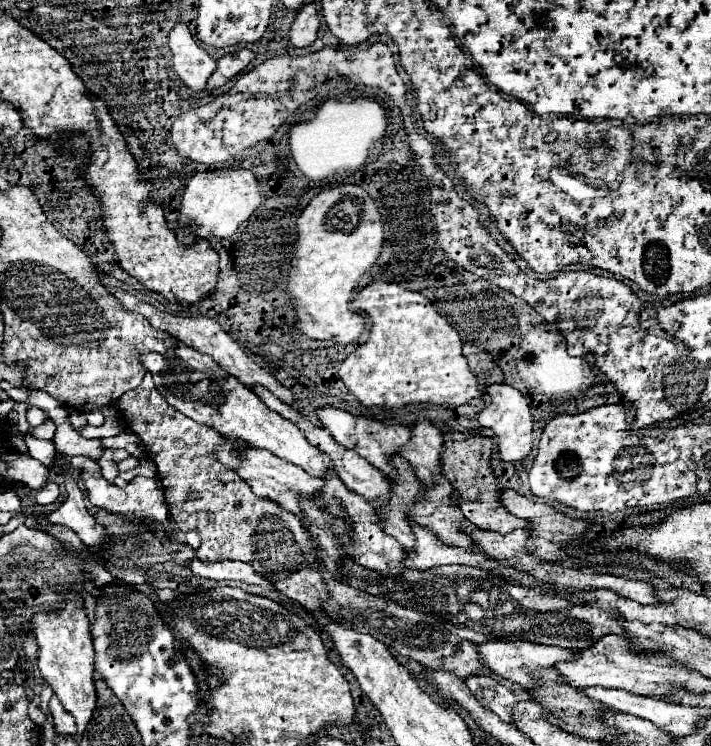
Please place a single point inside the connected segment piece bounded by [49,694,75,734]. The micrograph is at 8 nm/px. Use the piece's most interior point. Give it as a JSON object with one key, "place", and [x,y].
{"place":[64,723]}

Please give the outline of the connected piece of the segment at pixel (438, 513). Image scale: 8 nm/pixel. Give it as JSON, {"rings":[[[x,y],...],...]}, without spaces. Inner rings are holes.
{"rings":[[[443,476],[435,482],[433,488],[425,486],[427,500],[417,502],[409,508],[409,518],[427,530],[433,530],[441,542],[449,542],[449,546],[457,546],[461,550],[477,550],[473,542],[469,540],[469,534],[457,530],[457,522],[463,522],[465,516],[461,510],[457,510],[457,504],[453,502],[453,486]]]}

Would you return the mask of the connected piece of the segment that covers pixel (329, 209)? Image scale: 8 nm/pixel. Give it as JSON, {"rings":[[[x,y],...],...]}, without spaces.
{"rings":[[[359,184],[331,186],[329,190],[319,192],[303,210],[303,214],[297,220],[297,234],[297,250],[295,258],[291,260],[287,284],[289,298],[299,318],[297,328],[315,340],[335,340],[341,344],[355,342],[365,330],[365,320],[359,312],[349,310],[349,302],[355,296],[357,280],[377,262],[385,236],[385,224],[375,206],[375,200]]]}

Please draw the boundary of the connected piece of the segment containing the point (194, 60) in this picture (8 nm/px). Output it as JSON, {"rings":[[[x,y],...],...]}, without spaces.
{"rings":[[[177,24],[169,34],[169,48],[173,52],[173,70],[191,88],[203,90],[207,78],[215,70],[215,58],[211,58],[191,36],[185,24]]]}

